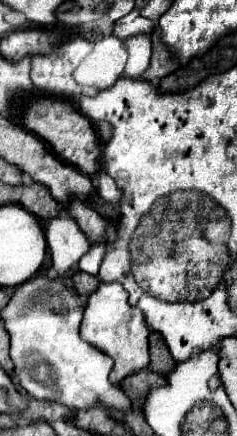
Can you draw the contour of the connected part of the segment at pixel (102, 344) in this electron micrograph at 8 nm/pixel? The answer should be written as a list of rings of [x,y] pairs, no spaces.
[[[101,282],[99,288],[87,300],[85,316],[81,322],[81,338],[113,358],[115,366],[111,370],[109,380],[115,386],[119,386],[127,376],[149,368],[147,336],[149,336],[149,330],[145,324],[145,316],[143,312],[139,312],[139,308],[129,306],[127,292],[123,290],[123,286],[117,282],[113,284]]]

